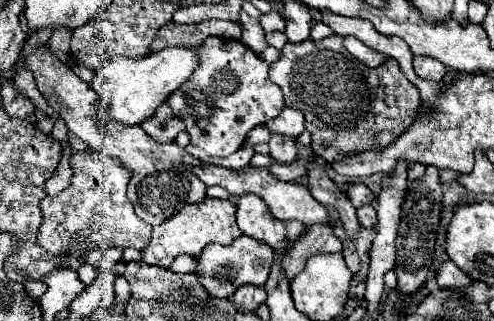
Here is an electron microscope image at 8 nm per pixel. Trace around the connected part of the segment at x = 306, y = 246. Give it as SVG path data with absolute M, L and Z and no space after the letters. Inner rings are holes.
M330 223L330 225L312 225L292 245L290 253L286 253L286 257L282 259L282 269L288 277L288 281L292 281L292 277L296 277L306 267L306 261L312 255L340 253L340 251L342 251L342 243L334 235L334 223Z

